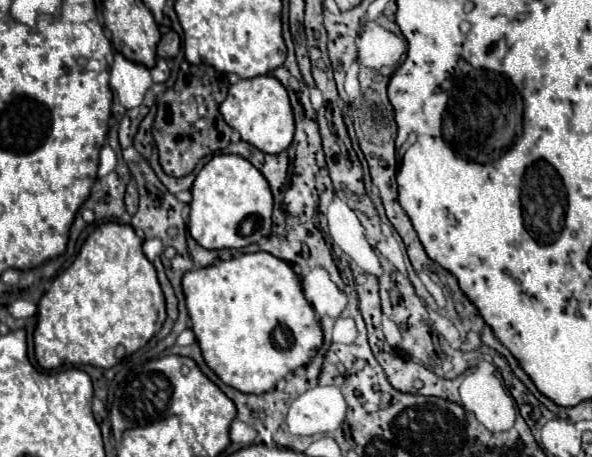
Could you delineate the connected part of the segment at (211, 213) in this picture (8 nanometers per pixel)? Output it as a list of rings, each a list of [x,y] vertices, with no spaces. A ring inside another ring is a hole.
[[[217,154],[213,156],[197,174],[193,186],[191,186],[191,212],[189,212],[189,234],[195,238],[195,242],[207,250],[221,250],[221,248],[243,248],[247,244],[255,244],[261,238],[269,236],[271,232],[271,210],[273,210],[273,196],[269,190],[267,180],[261,176],[261,172],[245,158],[235,154]]]

